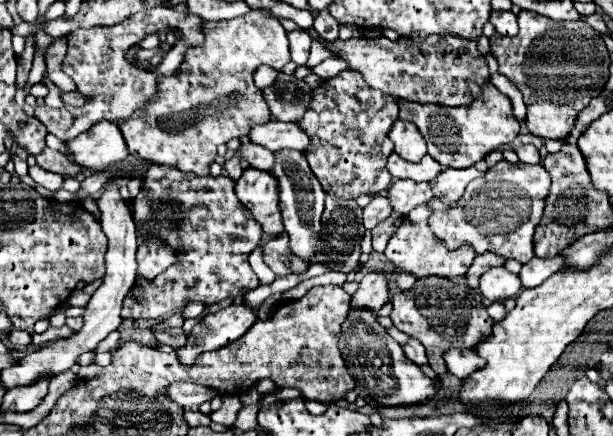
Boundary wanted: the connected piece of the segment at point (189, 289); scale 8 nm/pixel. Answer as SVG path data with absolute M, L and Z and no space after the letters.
M149 168L145 188L149 188L149 200L153 204L163 200L165 206L161 208L169 208L171 212L171 220L157 220L157 226L161 226L161 238L179 248L179 264L171 266L163 278L155 278L153 282L137 280L135 288L131 290L135 300L131 300L131 296L125 298L121 310L123 318L159 320L181 312L189 302L203 302L209 306L259 286L259 278L251 270L247 258L259 244L263 230L253 220L251 212L237 200L233 186L235 182L229 176L201 178L185 174L177 168Z

